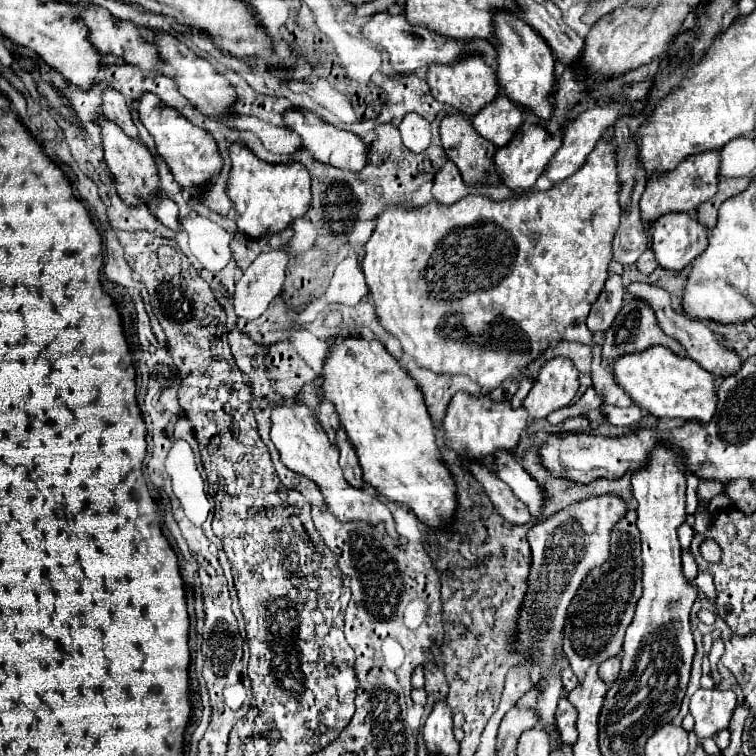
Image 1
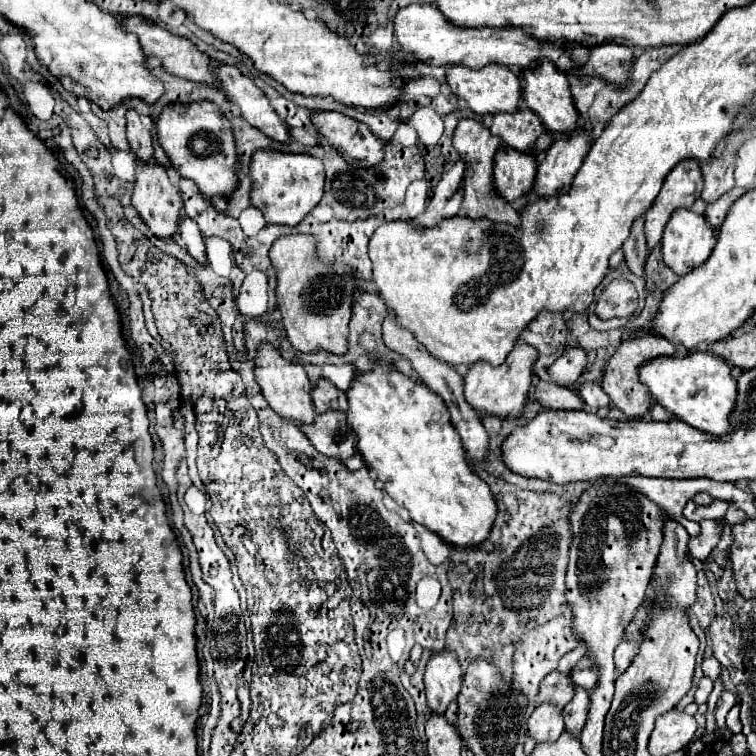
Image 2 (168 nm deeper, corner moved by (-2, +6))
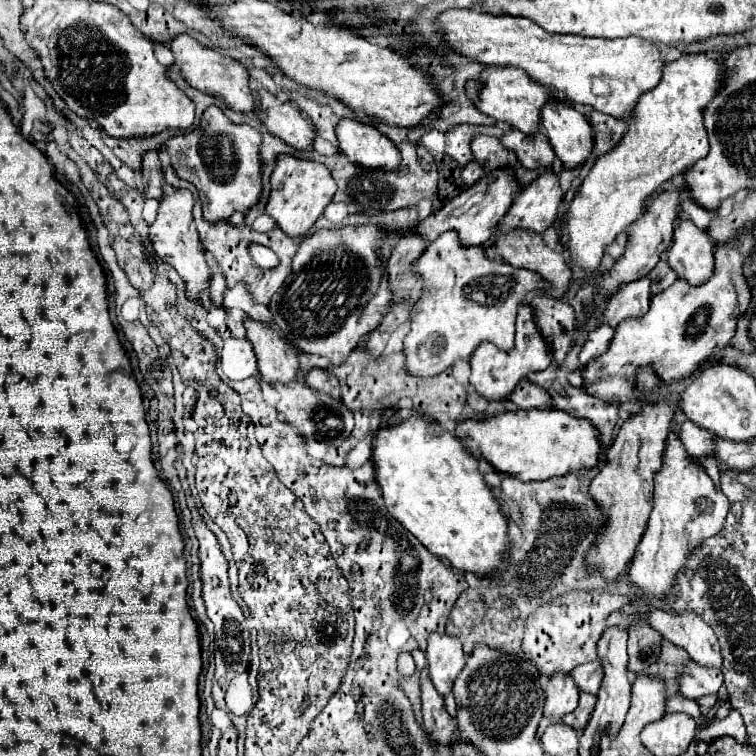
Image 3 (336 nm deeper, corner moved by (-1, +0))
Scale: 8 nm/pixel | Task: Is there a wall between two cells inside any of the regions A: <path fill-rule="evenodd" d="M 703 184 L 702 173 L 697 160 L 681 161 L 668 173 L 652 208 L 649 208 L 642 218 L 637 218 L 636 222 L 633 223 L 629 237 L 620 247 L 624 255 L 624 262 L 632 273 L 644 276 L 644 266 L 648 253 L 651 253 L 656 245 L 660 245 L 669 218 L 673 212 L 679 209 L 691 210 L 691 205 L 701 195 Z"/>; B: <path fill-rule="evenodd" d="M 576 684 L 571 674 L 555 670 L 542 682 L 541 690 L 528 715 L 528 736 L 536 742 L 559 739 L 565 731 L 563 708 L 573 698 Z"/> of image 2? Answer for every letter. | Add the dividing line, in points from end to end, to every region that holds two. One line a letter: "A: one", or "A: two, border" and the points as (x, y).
A: two, border (643, 217), (643, 231), (648, 252)
B: two, border (533, 708), (543, 702), (553, 702), (562, 708)

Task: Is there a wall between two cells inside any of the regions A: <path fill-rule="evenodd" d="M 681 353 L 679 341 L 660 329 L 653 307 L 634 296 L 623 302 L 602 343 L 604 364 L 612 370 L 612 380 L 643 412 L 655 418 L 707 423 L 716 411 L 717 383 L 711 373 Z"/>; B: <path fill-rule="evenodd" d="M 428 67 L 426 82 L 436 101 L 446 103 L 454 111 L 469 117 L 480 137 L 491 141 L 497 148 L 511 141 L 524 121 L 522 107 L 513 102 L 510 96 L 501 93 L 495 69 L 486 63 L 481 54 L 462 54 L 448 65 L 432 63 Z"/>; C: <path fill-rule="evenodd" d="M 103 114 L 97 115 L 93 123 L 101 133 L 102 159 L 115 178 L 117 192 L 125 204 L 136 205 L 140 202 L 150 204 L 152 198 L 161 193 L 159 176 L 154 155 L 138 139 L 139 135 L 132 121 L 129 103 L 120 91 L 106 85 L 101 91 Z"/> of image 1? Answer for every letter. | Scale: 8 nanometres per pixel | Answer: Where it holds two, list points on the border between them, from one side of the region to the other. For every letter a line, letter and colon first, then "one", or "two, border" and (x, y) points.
A: two, border (680, 354), (666, 346), (655, 344), (637, 352), (618, 356), (611, 363), (610, 368)
B: two, border (501, 93), (485, 104), (469, 117)
C: two, border (102, 115), (114, 122), (131, 137), (137, 139)

